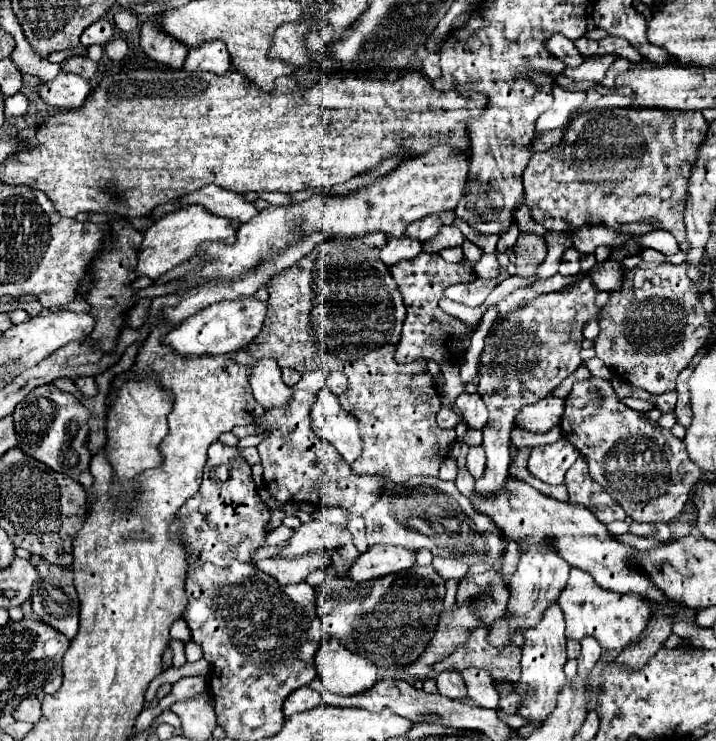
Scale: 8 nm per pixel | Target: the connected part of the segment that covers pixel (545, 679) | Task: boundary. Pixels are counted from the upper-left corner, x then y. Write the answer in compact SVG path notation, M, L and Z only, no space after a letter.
M548 605L540 625L536 629L528 629L524 633L524 647L522 647L522 677L524 685L532 689L528 697L524 697L524 705L520 705L520 717L532 723L542 723L552 709L556 707L556 695L560 687L566 683L564 677L564 663L566 663L566 637L564 637L564 615L560 613L560 605Z

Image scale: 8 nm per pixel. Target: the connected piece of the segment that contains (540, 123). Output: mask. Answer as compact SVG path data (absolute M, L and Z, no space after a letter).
M554 85L554 105L538 117L536 131L562 129L564 125L568 125L570 117L582 109L584 99L586 99L586 93L582 91L564 91Z

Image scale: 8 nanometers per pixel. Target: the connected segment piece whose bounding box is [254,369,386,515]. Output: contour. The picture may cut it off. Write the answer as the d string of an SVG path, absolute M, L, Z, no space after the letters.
M328 371L305 372L292 386L293 397L288 405L266 409L264 415L254 417L254 425L262 427L264 439L258 445L258 453L264 467L264 483L272 497L282 503L312 503L316 507L342 507L350 513L362 515L370 509L378 497L386 479L380 475L358 475L336 453L328 441L320 441L312 433L308 409L312 397L324 387Z

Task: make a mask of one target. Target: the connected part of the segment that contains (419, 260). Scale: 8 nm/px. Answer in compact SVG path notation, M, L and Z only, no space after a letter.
M420 253L412 261L400 261L390 267L392 277L396 279L400 293L406 305L406 321L402 327L402 335L396 347L396 363L412 363L416 359L436 361L438 365L446 361L454 361L464 355L470 347L472 327L462 323L456 317L450 317L438 307L442 291L454 283L470 283L476 279L474 267L466 263L448 263L438 253Z

